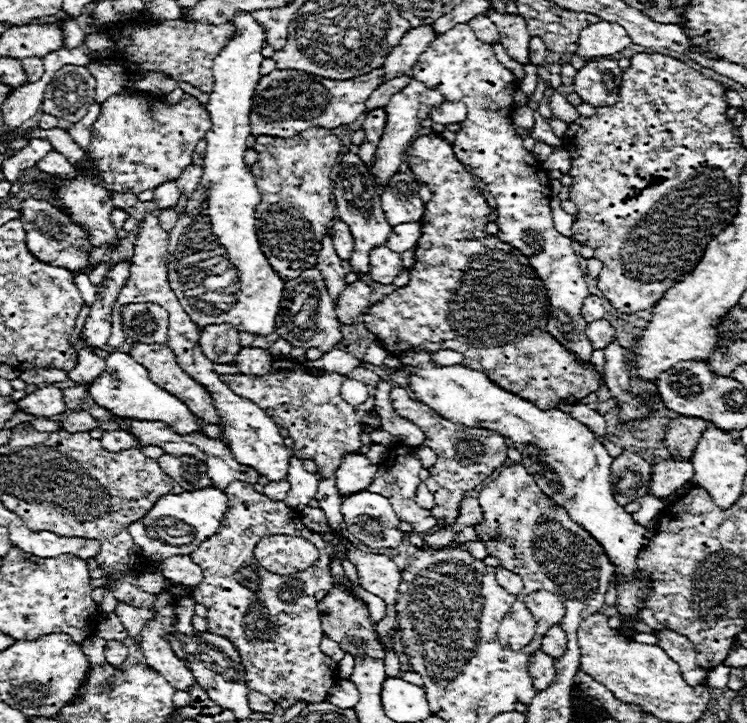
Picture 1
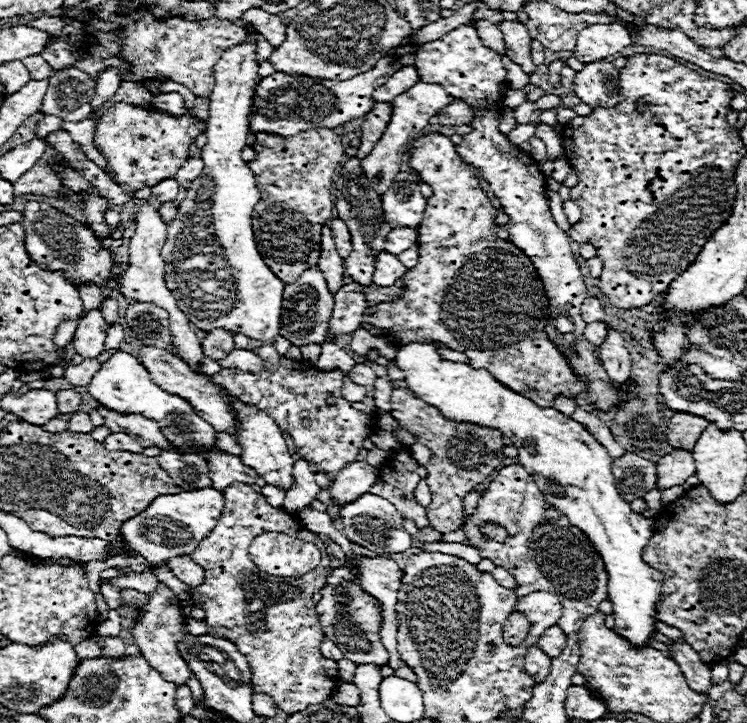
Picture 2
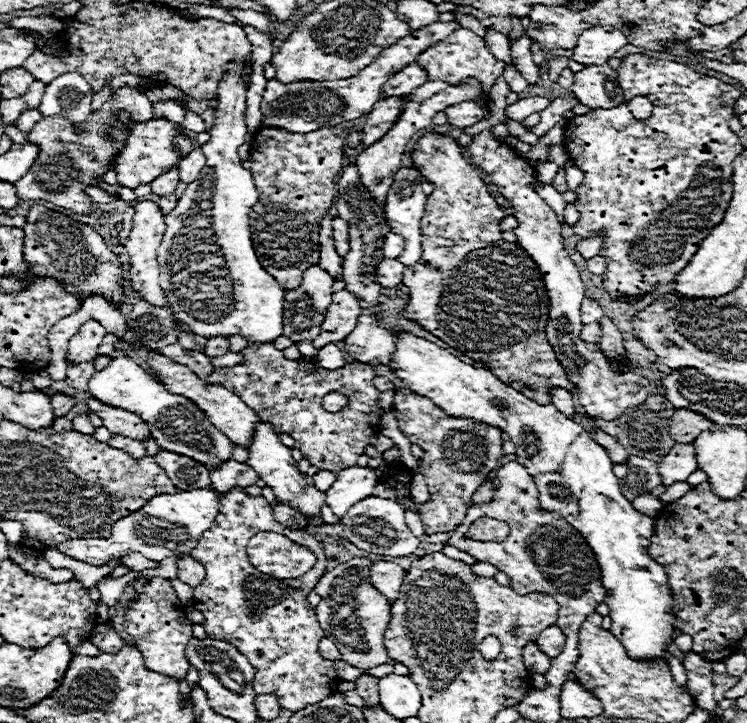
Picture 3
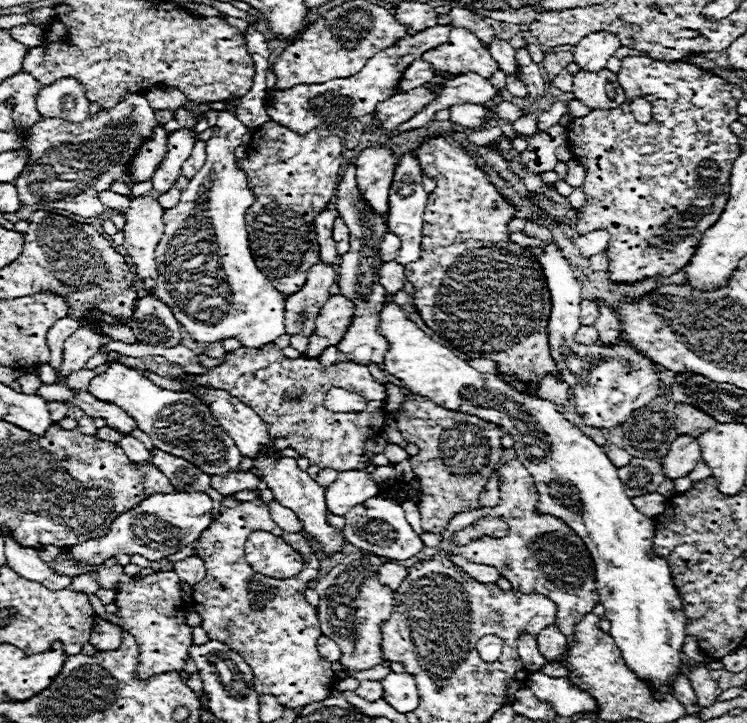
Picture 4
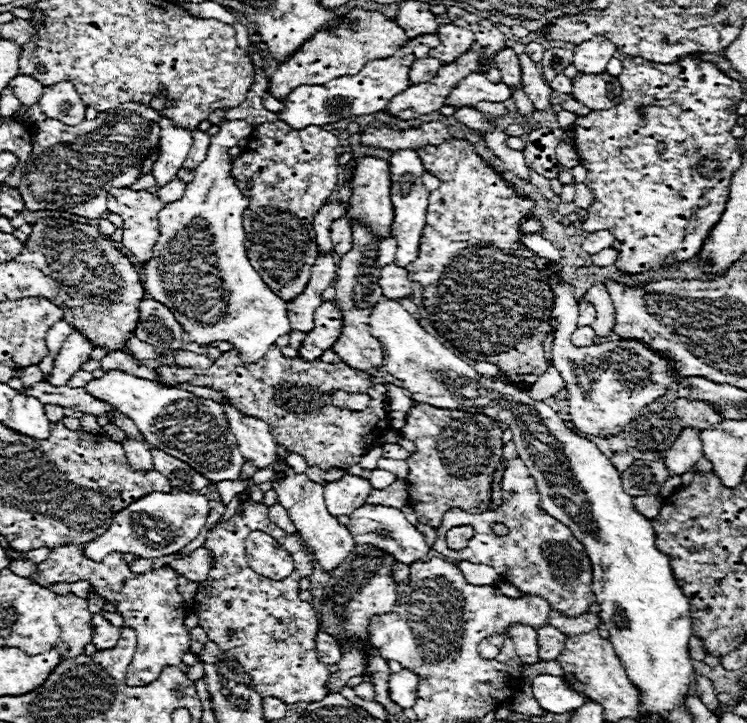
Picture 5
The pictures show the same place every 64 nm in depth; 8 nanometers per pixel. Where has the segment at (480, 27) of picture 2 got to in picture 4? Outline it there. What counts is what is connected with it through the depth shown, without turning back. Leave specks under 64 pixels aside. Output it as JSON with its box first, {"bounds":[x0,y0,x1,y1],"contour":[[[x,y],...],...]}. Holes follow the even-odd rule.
{"bounds":[488,38,518,74],"contour":[[[494,38],[490,44],[488,44],[488,50],[492,54],[492,58],[500,64],[500,70],[504,74],[518,74],[518,68],[516,68],[516,50],[510,46],[508,40],[502,40],[502,38]]]}

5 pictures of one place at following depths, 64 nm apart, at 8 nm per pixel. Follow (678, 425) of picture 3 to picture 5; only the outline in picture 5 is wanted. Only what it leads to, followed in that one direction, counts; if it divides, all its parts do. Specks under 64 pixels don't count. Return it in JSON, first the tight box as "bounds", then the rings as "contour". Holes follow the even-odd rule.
{"bounds":[676,400,722,430],"contour":[[[676,400],[676,418],[680,420],[682,428],[696,428],[696,430],[710,430],[722,422],[722,418],[714,412],[712,404],[690,402],[690,400]]]}

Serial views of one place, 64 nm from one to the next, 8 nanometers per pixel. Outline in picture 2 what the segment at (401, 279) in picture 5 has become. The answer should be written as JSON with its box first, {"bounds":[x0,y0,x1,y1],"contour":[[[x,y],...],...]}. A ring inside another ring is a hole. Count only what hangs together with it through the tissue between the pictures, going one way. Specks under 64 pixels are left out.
{"bounds":[372,252,406,286],"contour":[[[380,252],[376,256],[376,270],[372,276],[372,282],[378,286],[392,286],[398,278],[402,278],[406,274],[406,266],[402,266],[402,262],[398,260],[398,256],[388,254],[388,252]]]}

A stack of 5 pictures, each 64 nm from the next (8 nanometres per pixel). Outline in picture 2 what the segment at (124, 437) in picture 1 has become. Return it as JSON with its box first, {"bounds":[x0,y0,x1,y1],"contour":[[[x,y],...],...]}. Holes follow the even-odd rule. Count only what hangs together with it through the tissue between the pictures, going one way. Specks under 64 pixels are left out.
{"bounds":[102,432,144,452],"contour":[[[118,432],[118,434],[110,434],[110,436],[106,436],[106,440],[104,440],[102,444],[104,444],[104,448],[108,448],[108,450],[144,452],[144,448],[142,448],[136,440],[132,440],[128,434],[124,434],[124,432]]]}

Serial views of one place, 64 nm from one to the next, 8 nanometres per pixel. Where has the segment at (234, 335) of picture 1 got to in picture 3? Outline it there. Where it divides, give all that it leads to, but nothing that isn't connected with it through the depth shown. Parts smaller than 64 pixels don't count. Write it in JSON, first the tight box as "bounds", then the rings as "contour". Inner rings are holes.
{"bounds":[204,336,230,358],"contour":[[[214,336],[214,338],[208,338],[206,344],[204,344],[204,354],[206,354],[208,358],[224,356],[226,352],[230,352],[228,336]]]}

